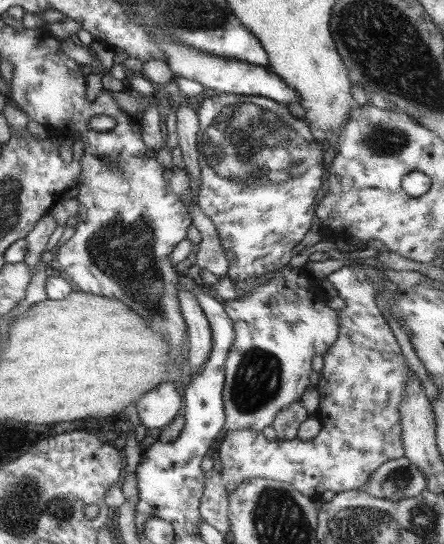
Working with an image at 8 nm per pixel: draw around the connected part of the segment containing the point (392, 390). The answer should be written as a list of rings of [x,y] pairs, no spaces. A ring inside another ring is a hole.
[[[382,264],[378,269],[368,266],[343,266],[327,275],[327,281],[345,302],[345,306],[336,310],[337,336],[322,354],[323,367],[318,373],[319,379],[315,386],[320,394],[315,416],[320,421],[321,428],[311,440],[305,442],[277,438],[267,440],[261,431],[250,428],[227,431],[218,453],[222,468],[221,482],[227,492],[235,490],[249,478],[265,478],[290,484],[303,496],[319,500],[326,490],[338,493],[362,489],[366,478],[380,464],[403,457],[399,405],[404,397],[409,368],[405,365],[399,344],[395,341],[387,321],[375,305],[375,284],[383,280],[382,269],[387,268]]]

